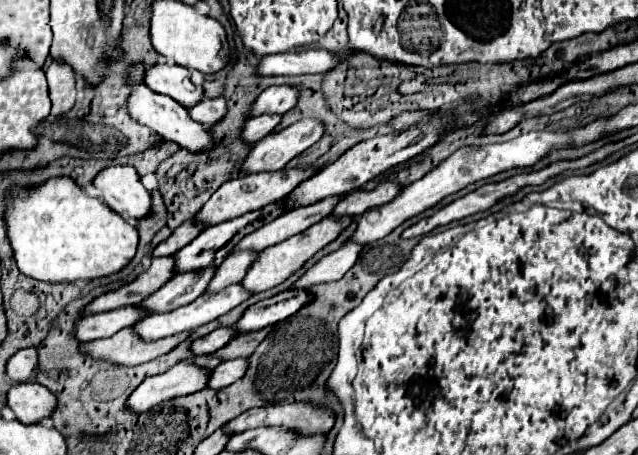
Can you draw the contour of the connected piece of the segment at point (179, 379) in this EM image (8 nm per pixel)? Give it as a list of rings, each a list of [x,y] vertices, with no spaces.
[[[183,360],[169,368],[167,372],[143,380],[141,386],[137,386],[135,392],[129,394],[125,408],[129,412],[141,414],[165,400],[203,390],[207,384],[207,374],[209,374],[207,370],[197,368],[191,362]]]

